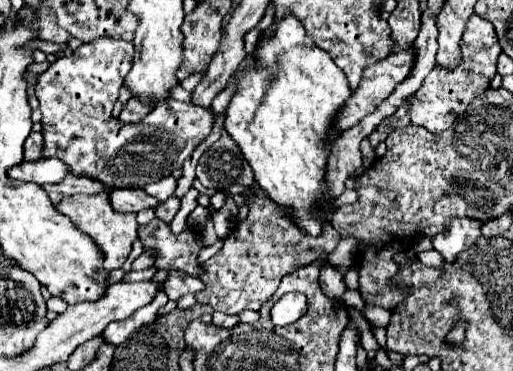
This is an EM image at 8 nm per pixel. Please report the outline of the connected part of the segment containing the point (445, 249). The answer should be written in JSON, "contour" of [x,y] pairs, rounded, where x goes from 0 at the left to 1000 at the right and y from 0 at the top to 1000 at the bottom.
{"contour":[[[881,588],[873,598],[873,631],[869,636],[850,636],[842,647],[846,668],[865,690],[869,706],[885,706],[893,685],[916,663],[936,636],[936,598],[916,593],[916,588]]]}

